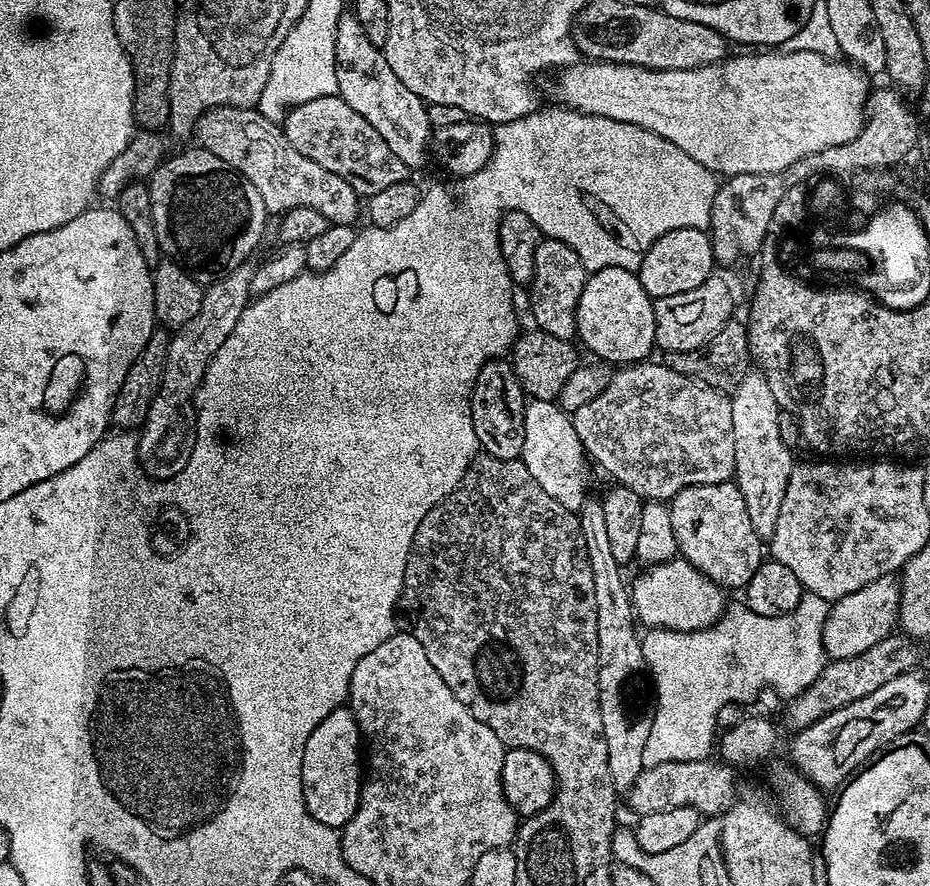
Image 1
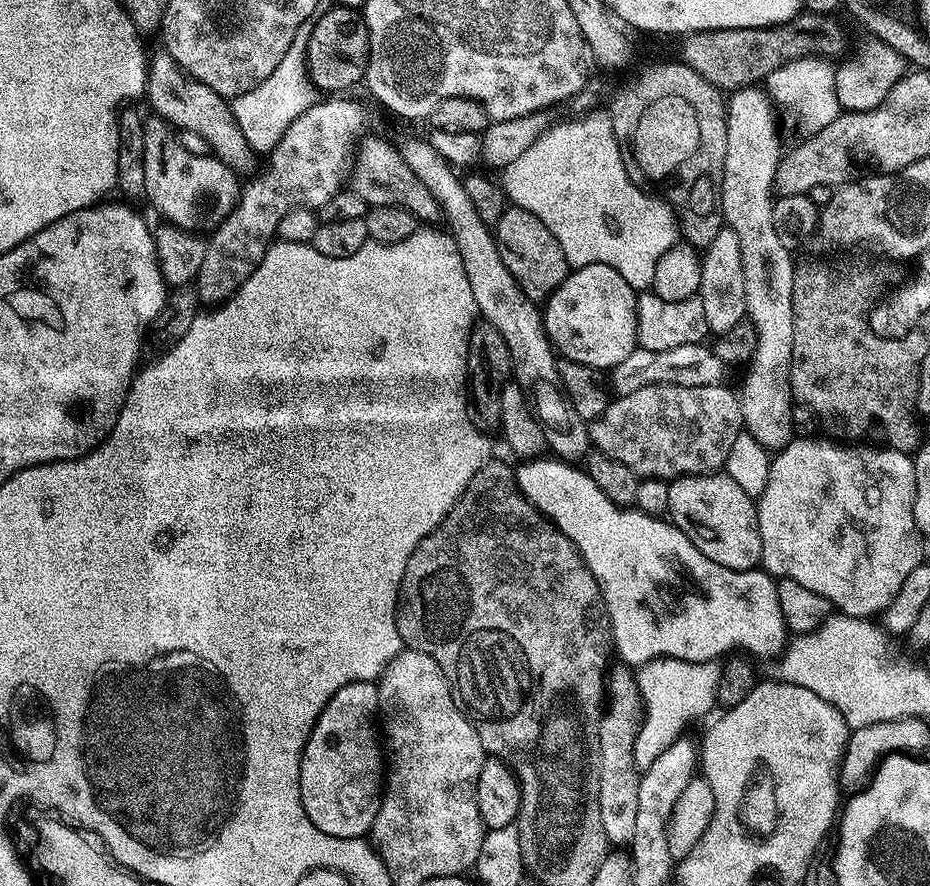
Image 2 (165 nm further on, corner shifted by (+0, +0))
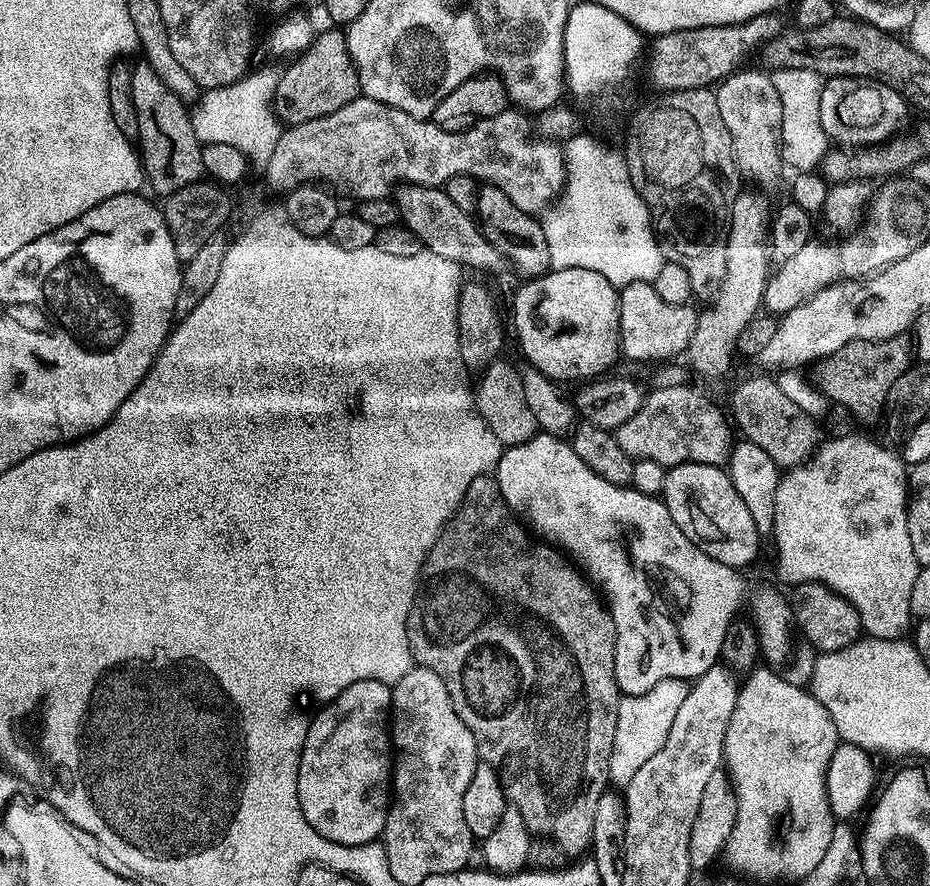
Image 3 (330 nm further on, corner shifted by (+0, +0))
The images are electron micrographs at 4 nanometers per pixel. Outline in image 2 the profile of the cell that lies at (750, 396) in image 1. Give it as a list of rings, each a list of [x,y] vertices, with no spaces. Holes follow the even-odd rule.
[[[753,86],[751,88],[737,88],[727,97],[726,100],[726,115],[728,117],[728,133],[726,134],[726,166],[724,167],[724,177],[720,183],[720,203],[718,205],[719,215],[722,217],[723,223],[727,227],[734,230],[734,234],[738,236],[738,246],[742,254],[742,278],[746,282],[746,306],[748,307],[747,319],[756,327],[756,349],[752,355],[750,363],[747,365],[748,373],[744,376],[744,385],[738,388],[740,397],[740,409],[742,410],[742,418],[744,419],[744,428],[753,436],[758,443],[769,450],[779,450],[785,448],[786,445],[794,438],[794,429],[792,427],[792,417],[794,415],[794,397],[792,395],[792,383],[788,377],[788,372],[792,369],[792,343],[794,342],[794,322],[792,321],[792,286],[794,284],[794,274],[796,273],[796,265],[794,263],[793,253],[786,246],[782,246],[781,239],[777,237],[777,232],[774,230],[773,219],[771,218],[772,206],[774,201],[774,185],[773,176],[778,170],[778,162],[782,155],[782,147],[780,148],[780,140],[776,137],[776,122],[772,118],[773,103],[767,91],[763,87]]]

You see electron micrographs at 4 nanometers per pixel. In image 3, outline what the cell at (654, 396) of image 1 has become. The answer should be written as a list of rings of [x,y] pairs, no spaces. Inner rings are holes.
[[[668,384],[665,388],[656,388],[645,397],[644,405],[642,410],[638,410],[638,414],[634,414],[634,418],[630,418],[626,422],[622,422],[622,426],[618,426],[614,429],[616,434],[616,441],[622,450],[626,450],[626,454],[632,456],[633,461],[638,461],[642,459],[652,459],[654,462],[663,464],[665,469],[672,468],[676,464],[719,464],[723,465],[725,461],[728,460],[730,456],[730,443],[728,444],[728,428],[724,422],[723,416],[720,414],[719,410],[703,396],[696,388],[687,388],[684,384]]]

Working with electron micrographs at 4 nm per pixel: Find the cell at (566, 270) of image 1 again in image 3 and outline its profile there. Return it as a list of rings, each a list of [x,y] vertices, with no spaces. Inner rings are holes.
[[[481,183],[477,194],[475,219],[480,226],[480,232],[490,241],[507,261],[516,263],[525,277],[542,276],[552,268],[550,262],[550,246],[546,246],[544,225],[533,213],[518,210],[502,190],[493,184]]]

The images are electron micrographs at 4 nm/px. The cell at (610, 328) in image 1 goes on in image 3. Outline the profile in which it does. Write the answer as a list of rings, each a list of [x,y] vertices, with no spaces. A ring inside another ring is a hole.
[[[557,268],[549,270],[542,276],[534,276],[523,281],[525,284],[516,292],[516,297],[512,300],[512,324],[510,320],[510,328],[516,331],[516,340],[520,343],[520,352],[528,359],[527,363],[531,367],[538,369],[543,376],[548,376],[557,382],[565,382],[564,380],[584,380],[591,381],[593,378],[603,377],[604,371],[611,366],[617,359],[621,359],[620,351],[620,293],[617,288],[610,282],[606,282],[606,278],[602,274],[598,274],[594,270],[582,270],[581,268]]]

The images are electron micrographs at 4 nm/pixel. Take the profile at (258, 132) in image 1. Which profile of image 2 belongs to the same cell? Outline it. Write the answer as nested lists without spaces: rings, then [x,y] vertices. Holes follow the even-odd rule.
[[[163,50],[151,53],[148,65],[148,83],[146,101],[151,111],[164,120],[173,129],[190,130],[197,133],[206,142],[209,153],[226,165],[248,164],[254,158],[254,151],[248,145],[246,135],[235,120],[233,105],[225,97],[210,90],[202,82],[184,75],[184,71],[174,62],[174,58]]]

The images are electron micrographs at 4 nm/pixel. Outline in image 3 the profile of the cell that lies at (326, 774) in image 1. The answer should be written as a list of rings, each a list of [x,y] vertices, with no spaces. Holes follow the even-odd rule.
[[[363,680],[354,682],[354,686],[346,686],[338,698],[313,715],[298,766],[298,802],[302,814],[306,814],[306,822],[310,822],[310,826],[314,826],[322,838],[346,846],[358,846],[381,839],[393,794],[391,718],[392,688],[377,680]]]

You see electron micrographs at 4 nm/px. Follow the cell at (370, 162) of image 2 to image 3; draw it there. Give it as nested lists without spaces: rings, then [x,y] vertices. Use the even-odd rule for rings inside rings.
[[[409,187],[404,197],[399,197],[400,219],[403,227],[409,228],[413,234],[420,239],[421,245],[427,251],[439,254],[450,262],[460,265],[461,269],[473,268],[476,272],[500,272],[506,266],[506,259],[495,246],[480,232],[479,223],[469,213],[458,210],[454,202],[444,193],[443,187],[439,188],[418,188]]]

